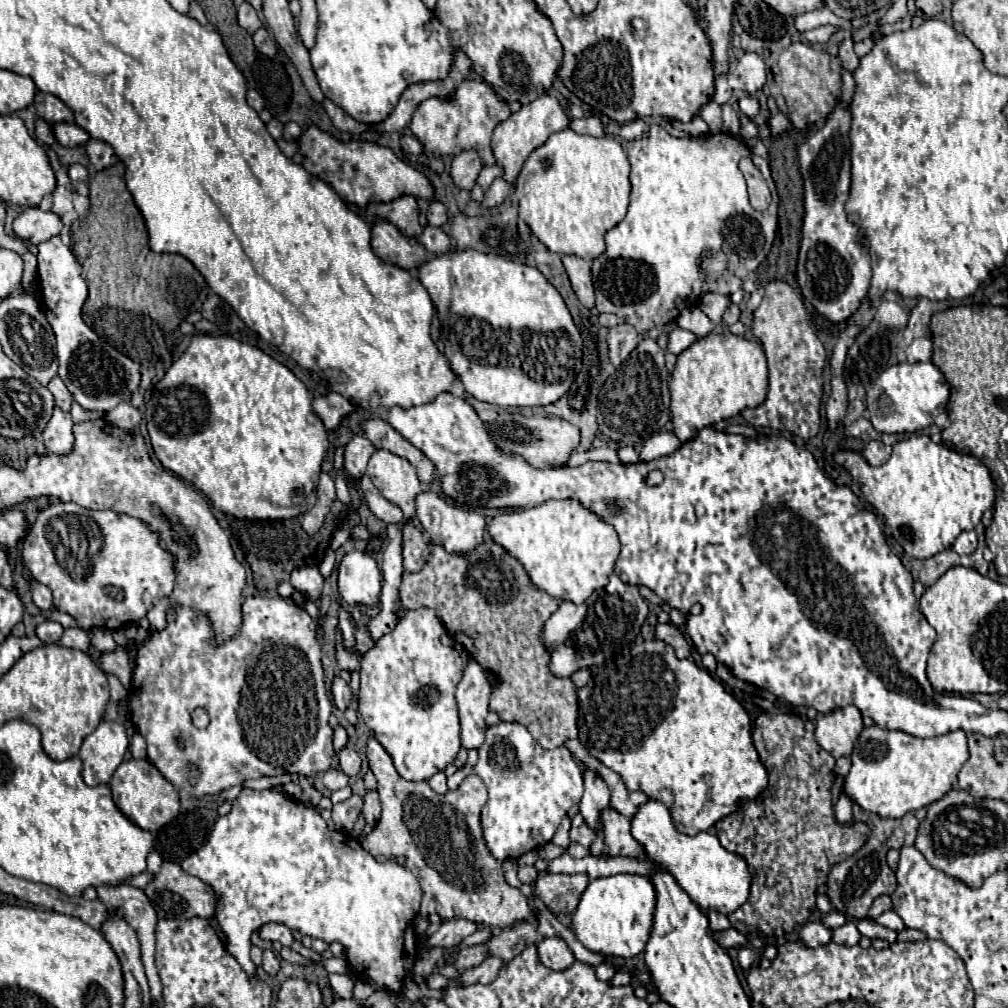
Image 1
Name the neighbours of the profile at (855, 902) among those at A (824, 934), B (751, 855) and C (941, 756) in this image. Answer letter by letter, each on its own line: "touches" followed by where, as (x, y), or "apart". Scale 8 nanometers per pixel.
A: apart
B: touches (855, 851)
C: touches (881, 815)

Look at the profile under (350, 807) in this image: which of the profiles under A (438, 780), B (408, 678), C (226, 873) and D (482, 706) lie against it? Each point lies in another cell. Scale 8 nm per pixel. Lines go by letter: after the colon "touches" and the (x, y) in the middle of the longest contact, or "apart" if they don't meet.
A: apart
B: apart
C: touches (342, 831)
D: apart

